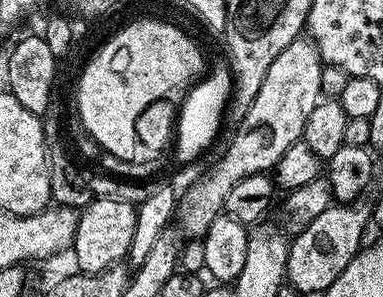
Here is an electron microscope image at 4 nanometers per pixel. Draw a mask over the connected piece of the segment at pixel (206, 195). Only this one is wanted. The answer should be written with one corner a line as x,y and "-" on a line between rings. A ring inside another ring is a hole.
306,37
292,40
288,49
268,65
264,85
260,85
260,93
256,93
252,105
244,113
239,126
242,128
227,145
222,160
199,183
192,184
177,204
176,223
187,236
205,236
208,225
212,225
217,215
223,214
232,185
244,177
273,172
280,157
301,140
304,121
308,121
312,109
316,109
318,100
323,98
320,85
323,66
316,45

